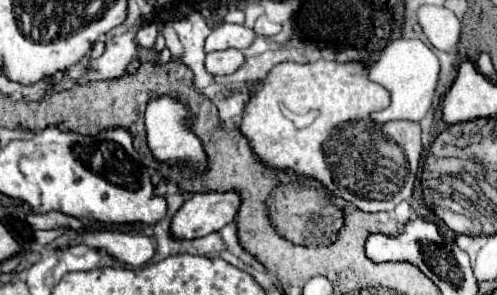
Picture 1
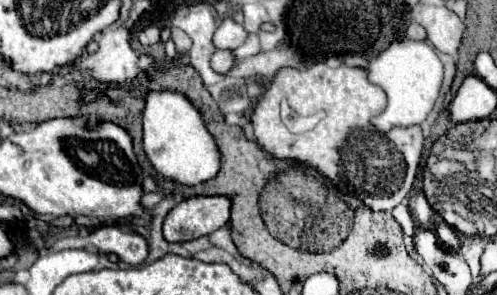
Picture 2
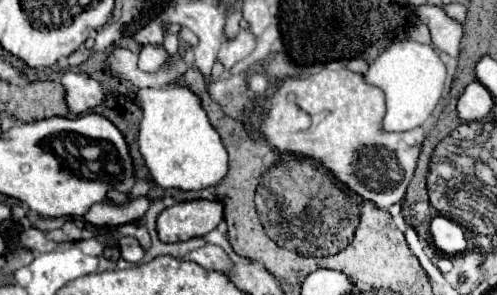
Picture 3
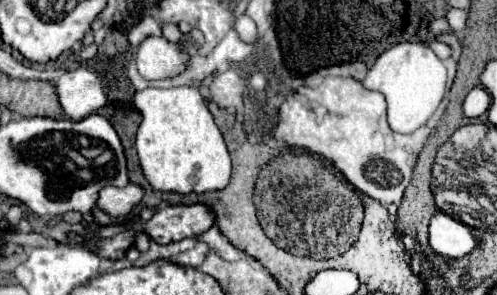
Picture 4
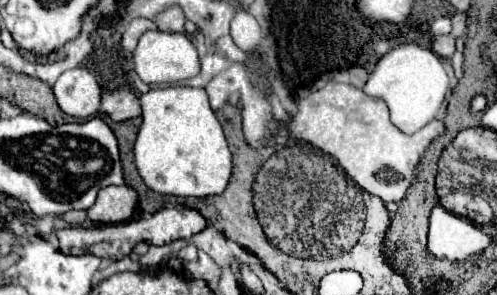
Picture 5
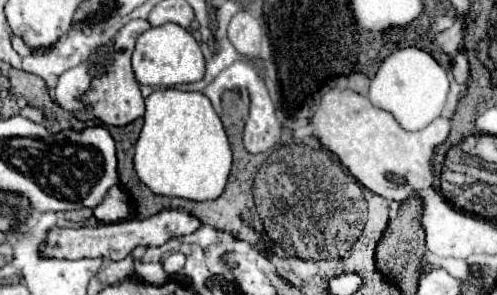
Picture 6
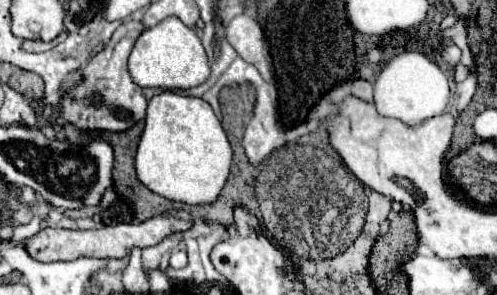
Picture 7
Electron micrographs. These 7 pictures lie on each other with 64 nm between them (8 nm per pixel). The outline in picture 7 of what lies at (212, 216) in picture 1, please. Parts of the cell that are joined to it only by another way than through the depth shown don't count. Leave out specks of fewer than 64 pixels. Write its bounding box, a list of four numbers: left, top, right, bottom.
[24,216,192,262]

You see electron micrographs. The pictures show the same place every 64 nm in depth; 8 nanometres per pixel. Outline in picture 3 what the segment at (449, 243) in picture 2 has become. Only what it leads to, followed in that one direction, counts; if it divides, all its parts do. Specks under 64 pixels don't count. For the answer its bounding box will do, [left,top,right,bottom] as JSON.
[430,214,468,256]

